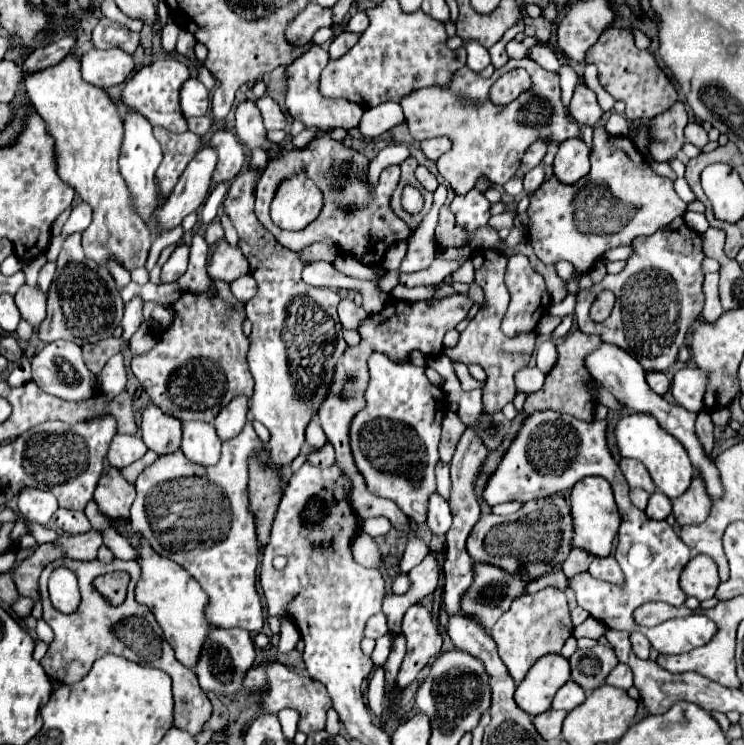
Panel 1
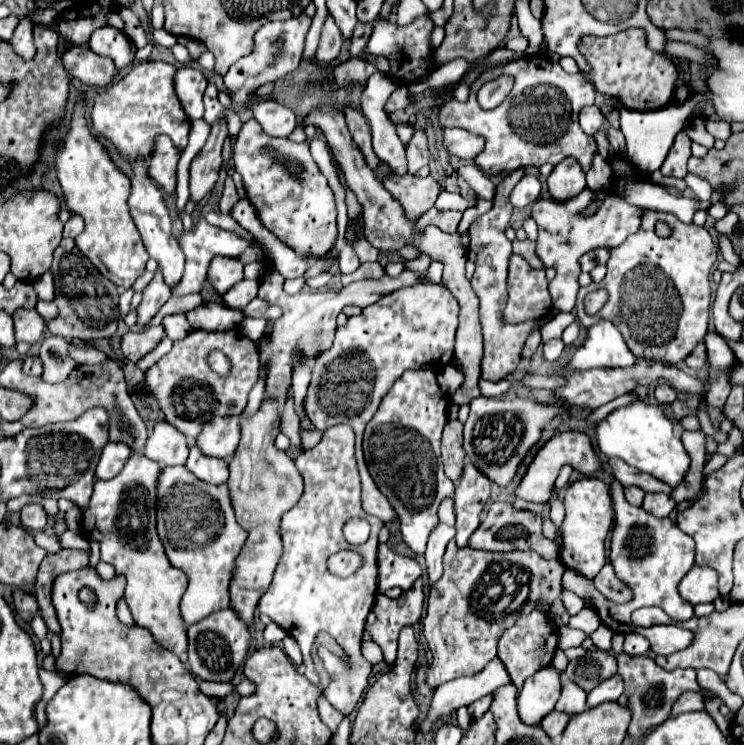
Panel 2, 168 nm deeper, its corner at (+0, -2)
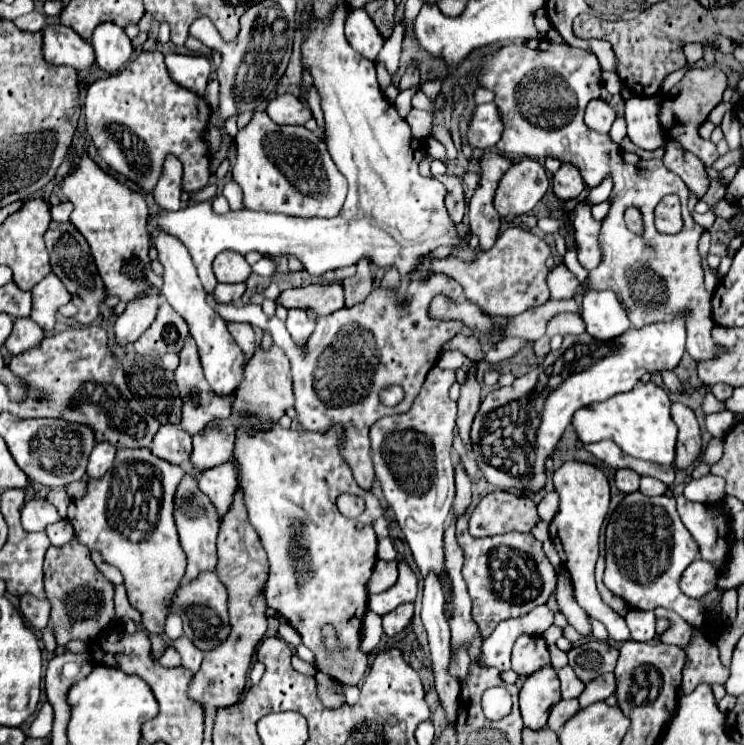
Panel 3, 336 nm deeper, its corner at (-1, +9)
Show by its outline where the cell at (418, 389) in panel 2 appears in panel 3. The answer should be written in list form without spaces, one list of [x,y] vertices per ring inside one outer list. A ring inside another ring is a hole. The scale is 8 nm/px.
[[[431,368],[427,374],[427,380],[415,398],[415,404],[411,410],[403,416],[387,416],[377,420],[371,426],[371,452],[373,452],[373,464],[375,464],[375,476],[381,482],[383,494],[391,508],[395,510],[397,522],[401,530],[405,532],[405,538],[409,542],[409,548],[413,552],[413,560],[421,570],[421,578],[425,578],[429,572],[435,572],[435,576],[441,582],[443,596],[445,596],[445,608],[451,612],[451,580],[447,578],[445,572],[445,560],[443,560],[443,532],[445,532],[445,518],[449,516],[451,502],[455,496],[455,464],[451,460],[451,450],[453,450],[453,428],[455,428],[455,418],[457,418],[457,404],[449,398],[449,388],[456,381],[455,370],[441,370],[441,368]]]

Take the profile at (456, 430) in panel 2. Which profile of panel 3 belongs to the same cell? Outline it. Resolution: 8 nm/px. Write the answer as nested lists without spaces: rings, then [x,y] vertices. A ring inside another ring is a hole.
[[[457,466],[457,470],[455,470],[455,484],[457,484],[457,494],[455,494],[452,507],[453,516],[461,518],[471,504],[471,480],[461,466]]]

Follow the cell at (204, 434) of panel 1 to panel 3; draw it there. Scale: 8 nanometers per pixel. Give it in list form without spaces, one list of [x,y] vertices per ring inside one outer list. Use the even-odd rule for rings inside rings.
[[[231,462],[221,464],[219,468],[211,468],[199,476],[199,490],[211,498],[211,504],[217,510],[219,522],[223,516],[231,510],[233,494],[237,492],[237,476],[235,476],[235,466]]]

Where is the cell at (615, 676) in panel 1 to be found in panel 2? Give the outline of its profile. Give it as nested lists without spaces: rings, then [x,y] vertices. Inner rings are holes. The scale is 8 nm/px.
[[[612,675],[588,693],[588,707],[596,707],[604,701],[616,701],[624,693],[624,681],[620,675]]]

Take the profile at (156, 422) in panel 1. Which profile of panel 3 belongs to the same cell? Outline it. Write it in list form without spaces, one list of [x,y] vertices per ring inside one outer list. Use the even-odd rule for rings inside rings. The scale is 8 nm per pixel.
[[[177,424],[161,426],[151,444],[151,452],[157,458],[167,460],[171,464],[183,464],[185,460],[189,460],[191,450],[193,450],[191,436],[187,432],[183,432],[183,428]]]

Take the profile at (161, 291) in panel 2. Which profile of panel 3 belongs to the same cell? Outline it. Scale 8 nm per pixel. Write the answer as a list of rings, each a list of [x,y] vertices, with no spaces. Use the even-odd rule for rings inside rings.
[[[149,288],[143,296],[127,304],[125,312],[117,318],[113,326],[115,340],[119,346],[133,344],[151,326],[157,316],[157,298],[159,292],[155,288]]]

